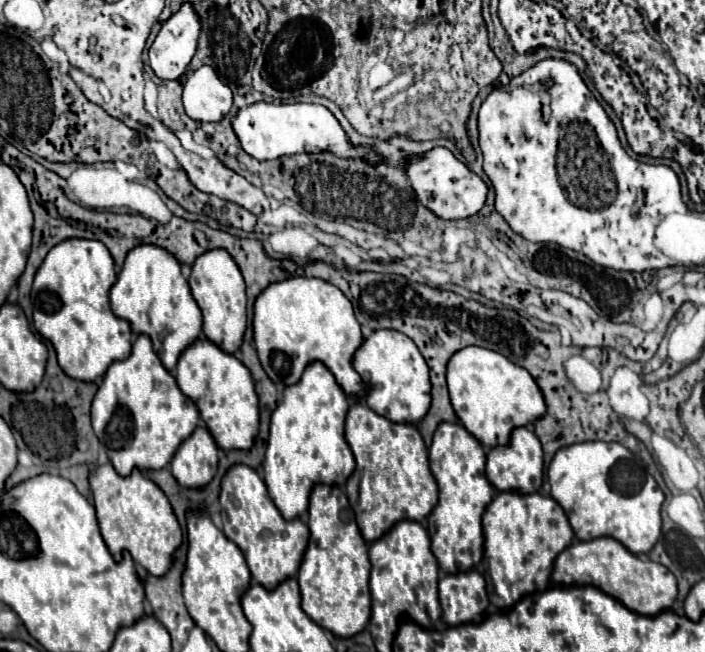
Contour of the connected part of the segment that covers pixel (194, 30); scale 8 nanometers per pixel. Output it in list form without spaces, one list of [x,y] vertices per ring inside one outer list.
[[[183,5],[163,23],[149,49],[149,65],[161,79],[179,79],[189,71],[199,37],[199,19],[191,5]]]

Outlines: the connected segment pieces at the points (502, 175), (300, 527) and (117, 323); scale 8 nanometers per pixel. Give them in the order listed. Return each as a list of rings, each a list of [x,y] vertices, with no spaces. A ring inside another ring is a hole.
[[[545,59],[511,79],[503,89],[495,89],[479,109],[479,147],[483,151],[483,171],[495,187],[495,209],[525,239],[557,243],[617,271],[643,273],[667,265],[687,265],[683,259],[675,261],[675,257],[665,255],[655,245],[655,229],[669,215],[667,211],[687,211],[675,171],[667,165],[635,161],[625,153],[615,125],[587,89],[575,65],[561,59]],[[549,77],[553,77],[551,89],[543,85]]]
[[[241,463],[229,467],[225,477],[221,479],[219,503],[223,533],[243,551],[253,581],[261,583],[267,589],[273,589],[281,581],[297,573],[303,551],[309,543],[309,529],[299,517],[285,519],[281,515],[281,511],[271,501],[263,479],[255,473],[255,469]]]
[[[65,239],[55,245],[41,263],[31,289],[33,325],[53,343],[61,369],[81,381],[99,379],[113,361],[131,353],[133,331],[129,321],[111,311],[109,289],[115,283],[115,263],[101,245],[89,239]]]

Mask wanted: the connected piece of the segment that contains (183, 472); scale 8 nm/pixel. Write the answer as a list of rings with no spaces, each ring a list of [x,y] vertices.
[[[205,425],[185,439],[171,459],[173,477],[185,487],[207,485],[217,471],[217,443]]]

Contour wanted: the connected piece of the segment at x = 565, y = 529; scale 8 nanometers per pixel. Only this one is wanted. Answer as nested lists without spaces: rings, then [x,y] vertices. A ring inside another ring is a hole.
[[[501,491],[483,513],[483,575],[489,601],[507,611],[525,593],[547,589],[555,557],[573,543],[573,529],[565,511],[553,497],[541,493],[521,495],[519,491]]]

